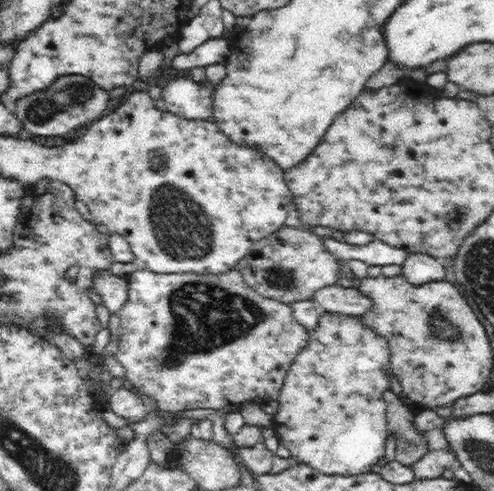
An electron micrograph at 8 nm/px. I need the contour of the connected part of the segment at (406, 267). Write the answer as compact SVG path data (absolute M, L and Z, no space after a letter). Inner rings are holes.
M426 253L407 254L401 268L406 280L416 286L430 281L442 281L446 276L446 267L436 257Z

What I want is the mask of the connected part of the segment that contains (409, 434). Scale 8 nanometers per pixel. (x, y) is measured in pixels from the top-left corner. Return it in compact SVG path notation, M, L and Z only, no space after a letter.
M390 388L382 393L384 402L386 403L386 425L387 438L391 436L395 443L394 455L395 460L404 465L413 465L420 460L421 456L428 450L426 437L422 433L416 433L412 429L412 422L414 422L415 414L412 413L406 405L404 405L399 398L394 394Z

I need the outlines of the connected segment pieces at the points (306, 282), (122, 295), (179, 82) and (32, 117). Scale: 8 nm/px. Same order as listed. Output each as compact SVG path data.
M287 225L256 241L234 269L257 294L286 305L311 300L316 290L338 284L343 274L338 259L323 248L320 236L309 229Z
M109 269L95 277L93 288L101 296L103 305L108 308L111 314L120 312L128 303L129 288L127 279L110 273Z
M176 76L167 80L162 88L162 98L167 111L190 120L212 121L213 94L215 84L194 84L190 77Z
M80 75L58 77L44 90L36 90L18 100L13 100L11 108L20 119L23 128L32 135L64 136L80 125L89 124L102 117L108 108L110 94L98 89L94 82Z

